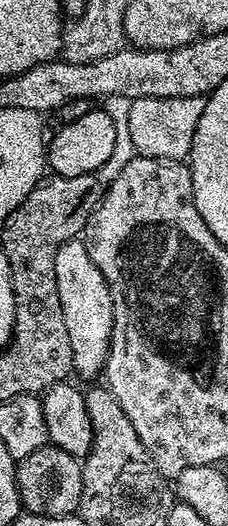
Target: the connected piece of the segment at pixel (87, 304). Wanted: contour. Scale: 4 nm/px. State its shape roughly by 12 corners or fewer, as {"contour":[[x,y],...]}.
{"contour":[[83,238],[54,257],[72,370],[108,363],[114,301]]}

